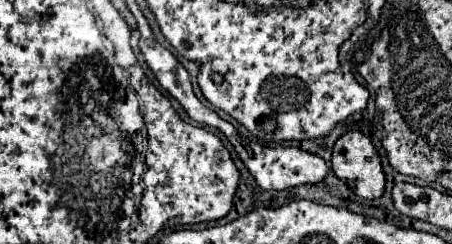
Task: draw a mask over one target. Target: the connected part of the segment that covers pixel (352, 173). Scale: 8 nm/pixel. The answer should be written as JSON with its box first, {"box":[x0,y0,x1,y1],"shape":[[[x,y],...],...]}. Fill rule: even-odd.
{"box":[332,131,384,199],"shape":[[[348,131],[334,143],[332,171],[340,181],[354,181],[354,193],[362,199],[376,199],[384,193],[380,157],[372,141],[358,131]]]}

